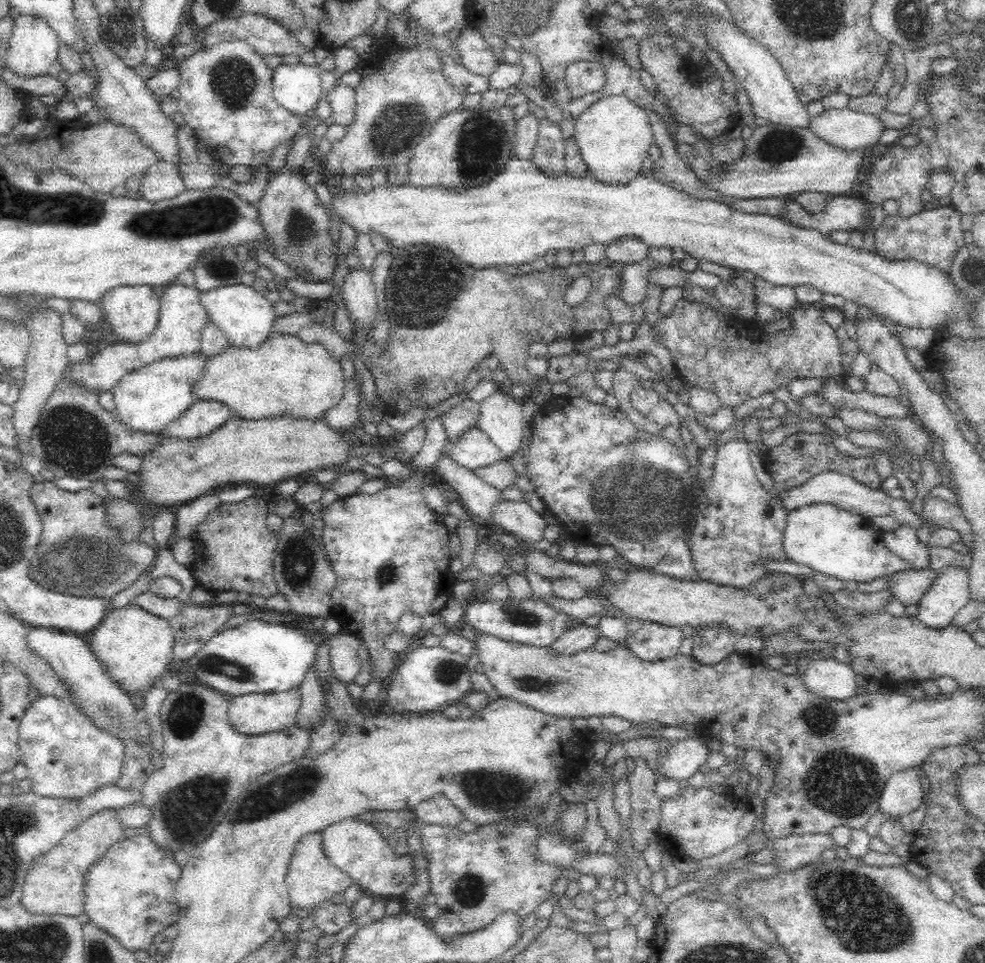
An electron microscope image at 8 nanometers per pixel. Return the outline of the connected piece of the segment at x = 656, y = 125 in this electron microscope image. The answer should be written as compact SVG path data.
M646 110L650 117L652 132L654 133L654 144L660 148L660 158L652 166L652 176L660 180L667 181L682 191L690 193L695 197L721 201L722 204L733 205L738 202L738 197L732 195L722 195L720 191L704 185L704 182L696 177L696 173L686 168L686 164L680 161L680 156L676 152L674 142L670 134L666 131L666 124L653 112Z

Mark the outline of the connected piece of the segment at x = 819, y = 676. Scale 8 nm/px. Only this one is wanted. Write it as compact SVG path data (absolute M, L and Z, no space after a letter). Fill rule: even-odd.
M815 658L802 673L810 692L819 697L844 702L856 696L860 679L849 663L829 658Z

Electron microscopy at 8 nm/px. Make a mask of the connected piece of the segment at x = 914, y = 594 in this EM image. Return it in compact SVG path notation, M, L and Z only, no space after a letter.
M932 568L922 570L908 570L888 576L888 588L894 592L897 598L907 607L910 604L918 604L924 593L932 586L939 576L939 572Z

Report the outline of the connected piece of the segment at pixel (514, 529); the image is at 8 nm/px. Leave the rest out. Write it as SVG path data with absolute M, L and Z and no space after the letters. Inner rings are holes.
M505 500L494 512L493 523L522 542L536 544L550 535L543 513L533 510L526 502Z

